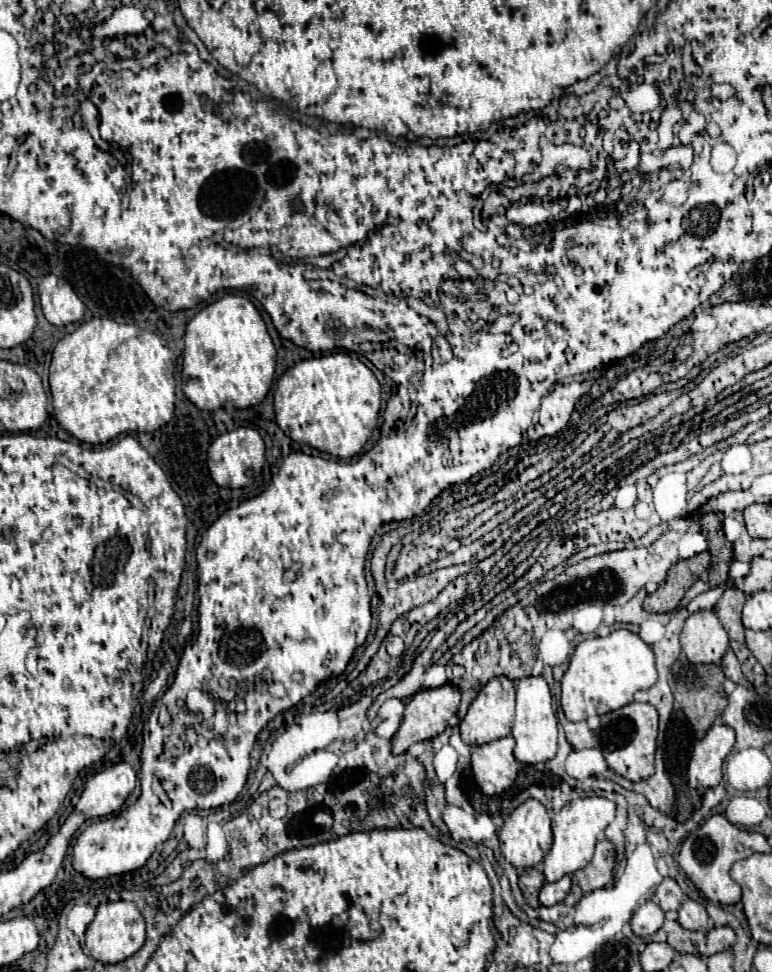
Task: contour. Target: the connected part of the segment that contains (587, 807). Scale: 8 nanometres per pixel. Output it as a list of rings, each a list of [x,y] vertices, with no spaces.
[[[582,797],[576,801],[570,801],[562,807],[560,813],[552,819],[552,831],[554,831],[554,843],[550,853],[544,857],[544,875],[546,881],[558,881],[564,875],[574,875],[578,869],[586,867],[592,861],[594,845],[602,831],[612,823],[616,813],[616,805],[604,797]]]

